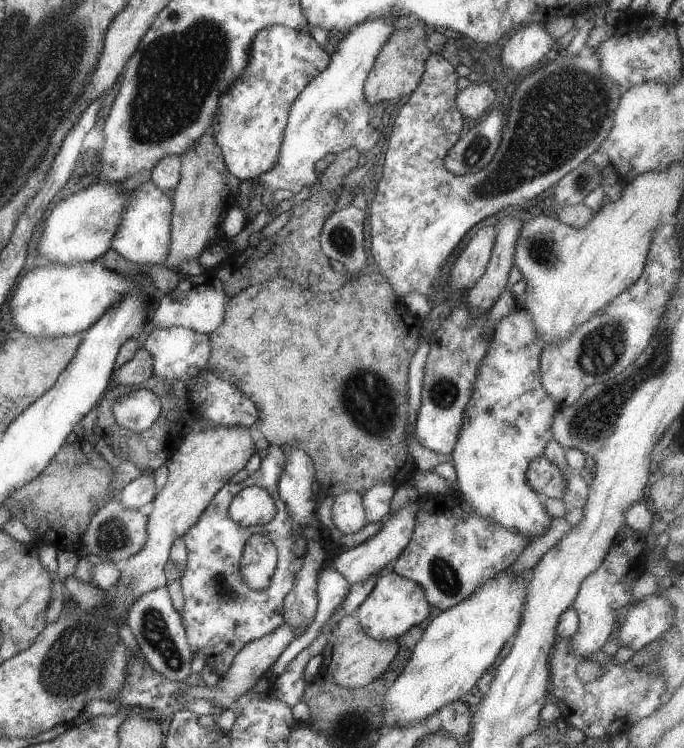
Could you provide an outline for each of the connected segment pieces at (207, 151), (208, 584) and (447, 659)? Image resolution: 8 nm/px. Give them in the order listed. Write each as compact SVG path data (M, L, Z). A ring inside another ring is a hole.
M209 132L204 133L197 140L197 143L194 143L190 149L182 152L179 157L181 160L181 177L179 183L175 186L174 196L172 196L171 241L169 253L164 264L168 268L175 270L177 274L180 274L179 266L184 260L198 259L198 256L202 254L204 248L212 240L215 240L216 232L221 227L227 210L235 203L234 199L241 185L241 180L228 172L222 151Z
M269 445L267 451L260 468L249 474L244 482L226 483L214 495L198 522L182 536L187 548L187 564L180 577L184 596L182 618L186 622L185 631L193 652L204 653L208 661L213 656L224 654L226 664L230 664L249 642L262 638L285 623L284 600L292 590L297 572L302 568L307 554L308 534L303 528L295 526L278 493L278 481L287 461L285 452L278 445ZM254 485L272 493L276 514L264 526L243 527L228 516L228 507L237 492ZM252 535L269 538L277 548L277 567L271 585L263 591L248 588L240 576L239 562L245 542Z
M508 567L481 584L473 595L440 612L429 624L424 624L422 638L416 643L407 665L394 684L387 689L383 700L384 728L390 730L396 725L408 726L410 723L424 720L449 702L460 700L468 690L474 688L482 674L496 662L504 644L518 632L525 611L525 586L530 574L531 570L528 574L515 575Z

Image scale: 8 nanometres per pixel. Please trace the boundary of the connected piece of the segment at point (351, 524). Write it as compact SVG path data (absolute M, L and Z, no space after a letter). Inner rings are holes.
M346 491L334 497L331 510L334 526L347 535L358 532L367 523L362 495L356 491Z

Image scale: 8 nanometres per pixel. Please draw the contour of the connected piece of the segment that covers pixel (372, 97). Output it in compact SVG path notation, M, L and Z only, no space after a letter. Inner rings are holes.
M423 24L414 25L409 29L396 29L391 38L382 45L382 50L376 57L374 68L365 80L363 93L368 104L384 102L398 105L418 88L425 71L425 62L431 50L426 46L426 32Z

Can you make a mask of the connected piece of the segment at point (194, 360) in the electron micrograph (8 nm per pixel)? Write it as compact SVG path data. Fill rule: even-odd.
M182 327L158 328L141 338L141 346L153 359L153 375L158 380L186 381L204 371L211 355L209 335L203 335Z

